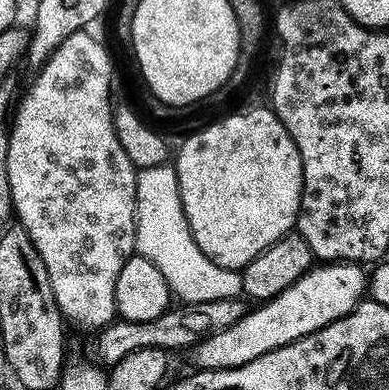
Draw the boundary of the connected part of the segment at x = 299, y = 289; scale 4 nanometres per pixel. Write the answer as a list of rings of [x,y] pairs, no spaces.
[[[348,261],[314,264],[298,281],[291,283],[287,291],[275,295],[275,299],[260,302],[231,327],[202,338],[191,353],[194,366],[197,369],[230,369],[251,363],[251,359],[259,359],[259,355],[267,355],[267,351],[295,343],[347,315],[366,293],[367,273],[360,264]]]

